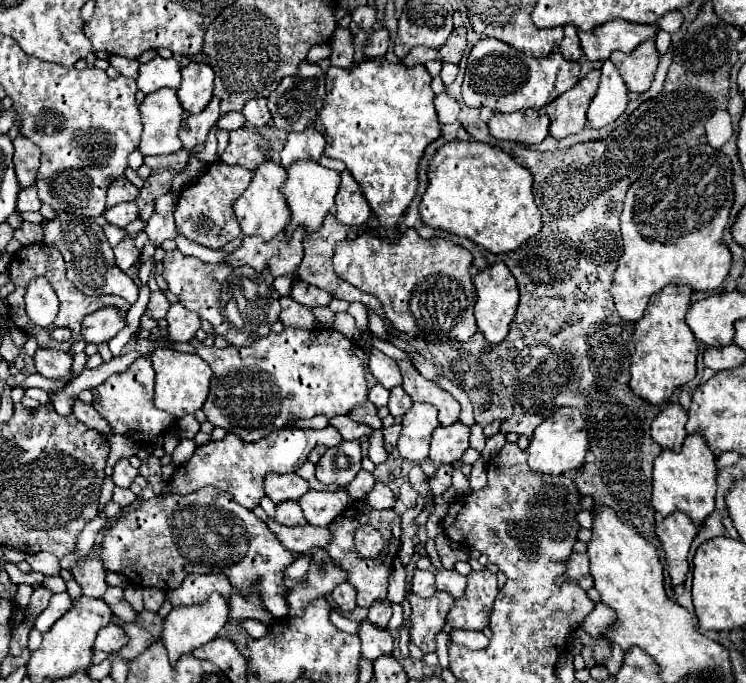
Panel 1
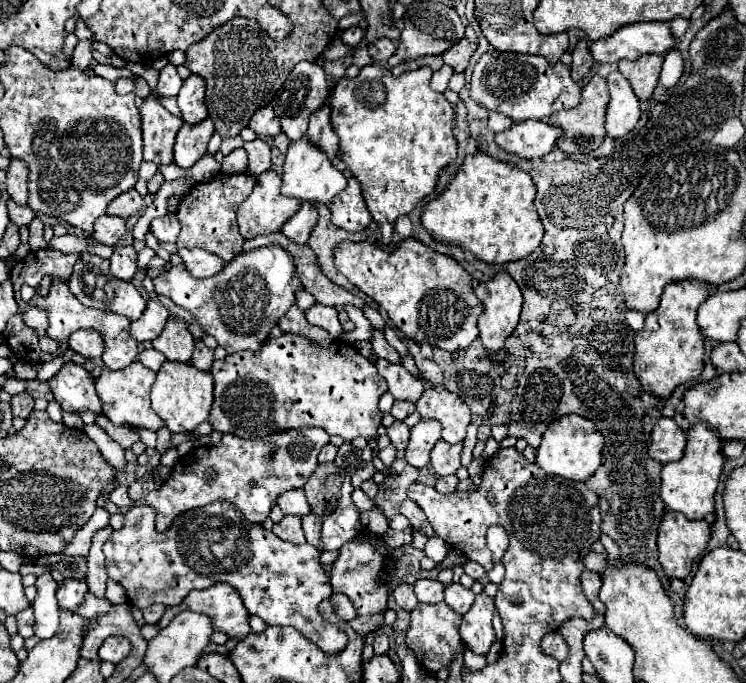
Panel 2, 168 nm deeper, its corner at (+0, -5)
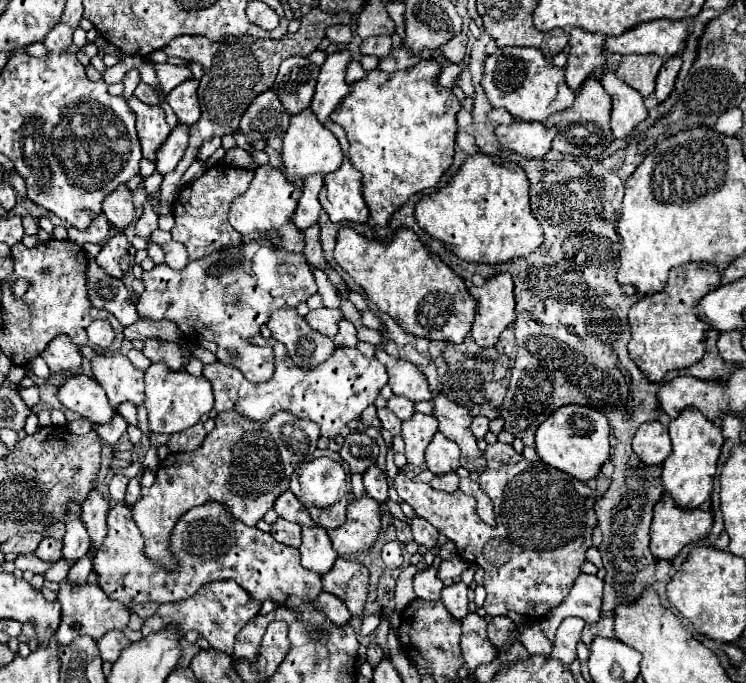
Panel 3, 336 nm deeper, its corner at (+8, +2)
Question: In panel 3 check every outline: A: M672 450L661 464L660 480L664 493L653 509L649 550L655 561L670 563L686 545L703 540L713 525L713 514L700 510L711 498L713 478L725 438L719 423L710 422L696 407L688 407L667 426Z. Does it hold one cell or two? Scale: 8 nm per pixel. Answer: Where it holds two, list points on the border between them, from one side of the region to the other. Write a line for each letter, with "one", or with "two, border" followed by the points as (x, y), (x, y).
A: two, border (664, 492), (680, 508), (697, 508)

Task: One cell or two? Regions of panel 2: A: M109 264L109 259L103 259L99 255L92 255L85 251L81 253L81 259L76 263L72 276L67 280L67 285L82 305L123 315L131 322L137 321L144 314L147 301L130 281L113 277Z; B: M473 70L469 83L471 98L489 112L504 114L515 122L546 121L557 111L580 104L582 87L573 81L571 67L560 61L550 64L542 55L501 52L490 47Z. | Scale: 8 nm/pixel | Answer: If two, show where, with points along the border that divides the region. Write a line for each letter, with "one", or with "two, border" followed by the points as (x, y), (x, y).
A: one
B: one

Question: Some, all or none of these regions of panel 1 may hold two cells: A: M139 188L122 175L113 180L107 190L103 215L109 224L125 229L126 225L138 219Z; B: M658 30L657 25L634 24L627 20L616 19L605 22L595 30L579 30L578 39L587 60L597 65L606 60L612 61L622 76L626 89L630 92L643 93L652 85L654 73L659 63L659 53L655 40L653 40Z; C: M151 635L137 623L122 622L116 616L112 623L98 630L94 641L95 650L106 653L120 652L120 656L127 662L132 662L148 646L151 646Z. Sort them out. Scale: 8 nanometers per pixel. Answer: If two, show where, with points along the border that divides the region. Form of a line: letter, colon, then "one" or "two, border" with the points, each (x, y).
A: two, border (136, 199), (117, 203), (107, 209)
B: two, border (652, 39), (650, 37), (642, 41), (630, 51), (615, 50), (608, 57), (609, 59)
C: two, border (111, 623), (117, 623), (128, 637), (128, 640), (118, 651)

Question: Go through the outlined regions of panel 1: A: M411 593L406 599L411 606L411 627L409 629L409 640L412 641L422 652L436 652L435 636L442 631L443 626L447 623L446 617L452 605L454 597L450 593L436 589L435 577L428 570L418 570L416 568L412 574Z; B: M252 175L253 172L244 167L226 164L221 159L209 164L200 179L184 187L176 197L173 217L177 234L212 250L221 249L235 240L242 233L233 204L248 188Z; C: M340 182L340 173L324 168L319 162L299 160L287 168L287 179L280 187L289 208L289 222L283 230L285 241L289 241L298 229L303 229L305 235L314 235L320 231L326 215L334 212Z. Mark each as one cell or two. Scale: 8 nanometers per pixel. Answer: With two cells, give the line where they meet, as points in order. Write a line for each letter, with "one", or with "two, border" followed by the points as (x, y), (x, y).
A: two, border (437, 590), (430, 597), (421, 597), (411, 593)
B: one
C: one

